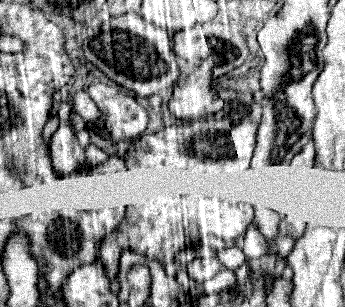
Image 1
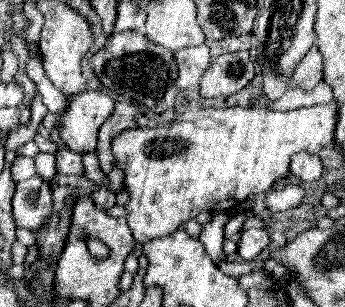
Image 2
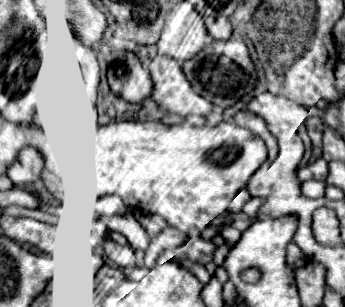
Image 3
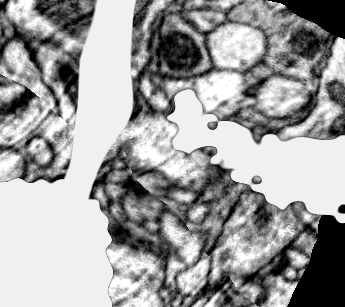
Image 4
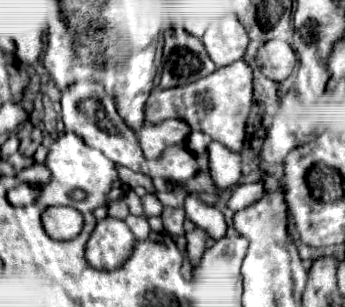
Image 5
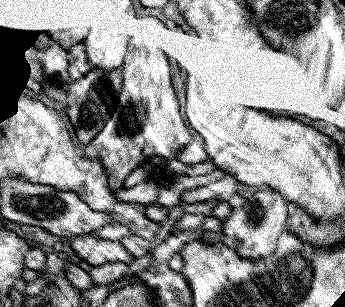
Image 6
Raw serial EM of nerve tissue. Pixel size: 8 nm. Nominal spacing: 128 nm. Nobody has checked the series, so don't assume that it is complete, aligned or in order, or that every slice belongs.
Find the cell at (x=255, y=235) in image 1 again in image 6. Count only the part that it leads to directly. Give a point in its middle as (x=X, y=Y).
(x=255, y=229)

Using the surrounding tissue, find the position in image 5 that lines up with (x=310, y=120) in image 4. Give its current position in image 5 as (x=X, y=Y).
(x=294, y=73)

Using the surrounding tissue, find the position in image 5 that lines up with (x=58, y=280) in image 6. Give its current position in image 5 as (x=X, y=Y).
(x=22, y=154)

